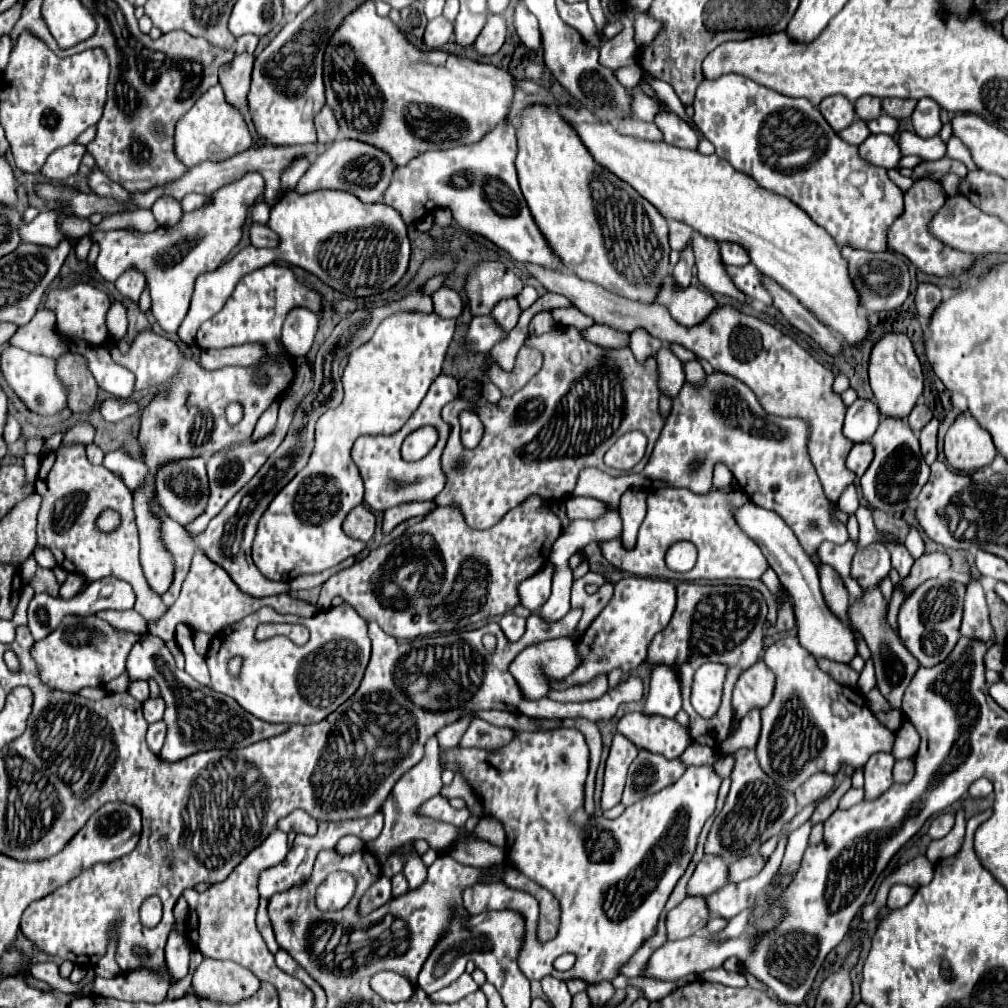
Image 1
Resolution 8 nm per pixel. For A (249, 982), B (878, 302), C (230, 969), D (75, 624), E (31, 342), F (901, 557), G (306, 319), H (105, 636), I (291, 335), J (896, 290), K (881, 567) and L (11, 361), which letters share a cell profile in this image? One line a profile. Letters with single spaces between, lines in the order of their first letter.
A C
B J
D H
E
F
G I
K
L

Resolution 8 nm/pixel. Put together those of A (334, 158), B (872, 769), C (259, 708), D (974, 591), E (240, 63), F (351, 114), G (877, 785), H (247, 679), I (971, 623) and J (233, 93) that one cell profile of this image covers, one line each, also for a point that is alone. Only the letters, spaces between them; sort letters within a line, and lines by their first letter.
A
B G
C H
D I
E J
F

